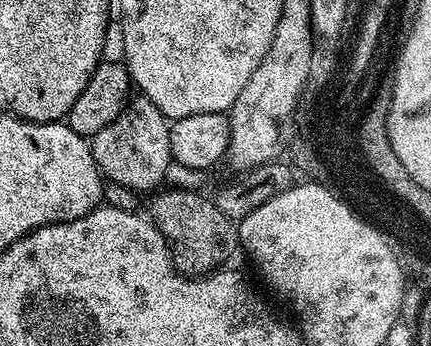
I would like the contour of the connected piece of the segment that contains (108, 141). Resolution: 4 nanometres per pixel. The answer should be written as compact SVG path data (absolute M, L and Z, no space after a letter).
M135 97L128 101L117 120L105 124L105 128L90 139L91 155L100 175L108 183L116 182L127 190L154 191L166 176L167 169L173 166L171 122L148 98Z

